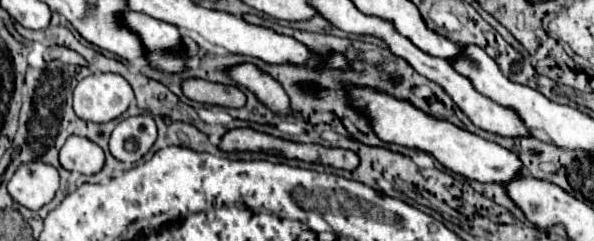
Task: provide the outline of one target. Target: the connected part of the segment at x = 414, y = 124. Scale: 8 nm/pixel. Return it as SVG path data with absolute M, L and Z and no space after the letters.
M351 88L351 96L355 98L355 106L363 108L367 112L375 134L383 142L395 142L401 146L425 150L431 156L435 156L445 168L453 170L455 174L461 174L465 178L477 180L477 182L509 184L515 178L521 178L521 174L525 172L523 162L511 150L503 148L495 142L483 140L483 138L479 138L467 130L461 130L445 120L435 120L429 114L413 108L409 102L399 102L387 94L379 94L369 88L365 88L365 90Z

